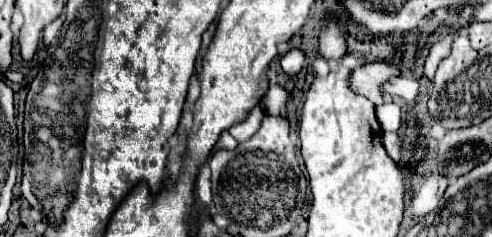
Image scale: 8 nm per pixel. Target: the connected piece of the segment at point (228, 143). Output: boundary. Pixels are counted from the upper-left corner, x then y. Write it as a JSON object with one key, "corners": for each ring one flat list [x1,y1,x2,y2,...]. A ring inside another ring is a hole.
{"corners":[[225,130,225,132,219,136,217,144,213,146,213,152,209,154,209,158,211,158,211,156,217,152,217,150,233,150,235,146,237,146,237,140,235,140,235,138,233,138,233,136,231,136,231,134]]}

